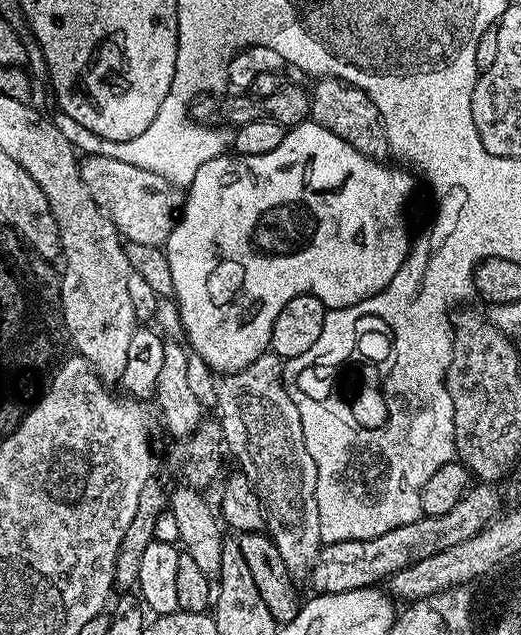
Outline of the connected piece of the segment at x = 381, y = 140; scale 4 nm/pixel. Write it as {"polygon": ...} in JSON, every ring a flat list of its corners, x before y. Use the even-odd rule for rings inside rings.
{"polygon":[[326,77,312,86,309,115,316,125,327,127,331,135,339,135,355,151,373,158,374,161,385,161,390,156,387,143,387,131,383,127,383,119,379,115,379,107,367,99,367,95,359,87,340,81,337,77]]}

